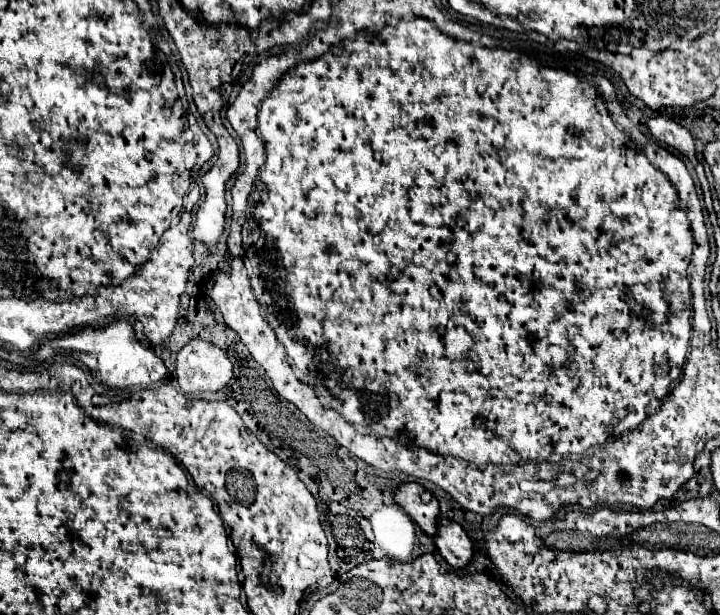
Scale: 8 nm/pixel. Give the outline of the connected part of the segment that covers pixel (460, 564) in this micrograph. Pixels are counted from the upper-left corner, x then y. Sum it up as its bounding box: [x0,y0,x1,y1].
[435,515,473,569]

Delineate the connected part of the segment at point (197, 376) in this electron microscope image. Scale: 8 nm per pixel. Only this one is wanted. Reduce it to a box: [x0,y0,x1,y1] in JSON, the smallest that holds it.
[177,341,233,393]

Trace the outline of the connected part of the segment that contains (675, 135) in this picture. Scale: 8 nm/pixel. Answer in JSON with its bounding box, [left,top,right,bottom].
[647,115,699,165]

